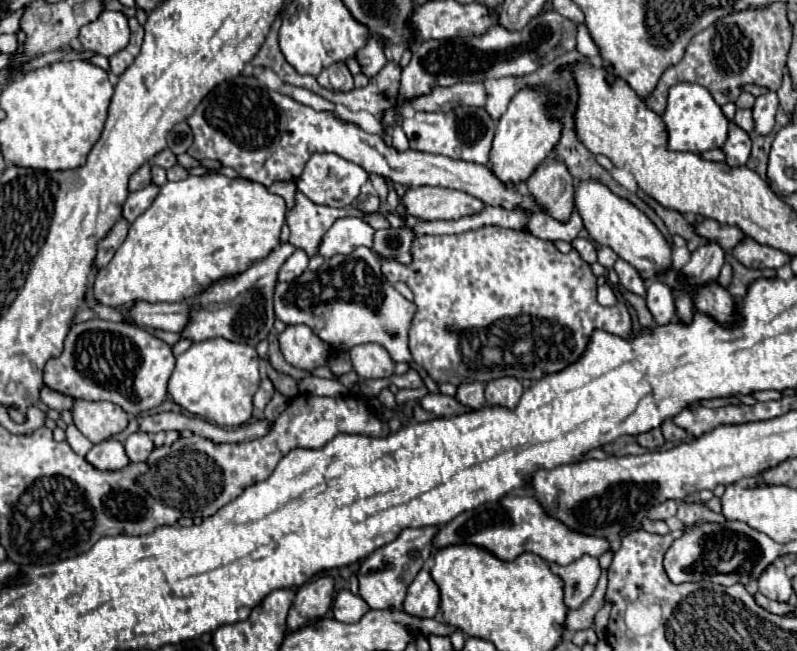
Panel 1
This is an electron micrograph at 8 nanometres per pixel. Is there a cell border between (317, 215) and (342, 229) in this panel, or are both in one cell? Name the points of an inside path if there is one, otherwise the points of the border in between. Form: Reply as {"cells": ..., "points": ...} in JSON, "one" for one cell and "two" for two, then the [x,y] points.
{"cells":"two","points":[[317,254],[316,249],[318,248],[319,240],[322,240],[326,231],[332,227],[336,219],[347,216],[362,218]]}

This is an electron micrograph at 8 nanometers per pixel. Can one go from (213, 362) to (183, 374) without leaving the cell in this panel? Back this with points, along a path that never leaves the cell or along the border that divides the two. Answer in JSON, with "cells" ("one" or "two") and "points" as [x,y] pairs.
{"cells":"one","points":[[199,374]]}

